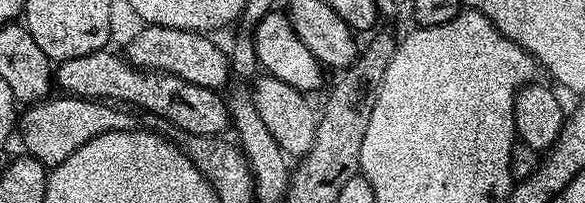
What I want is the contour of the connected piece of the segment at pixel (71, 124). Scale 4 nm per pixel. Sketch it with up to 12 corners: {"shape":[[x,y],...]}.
{"shape":[[49,96],[19,114],[23,152],[45,167],[137,114],[104,99]]}

